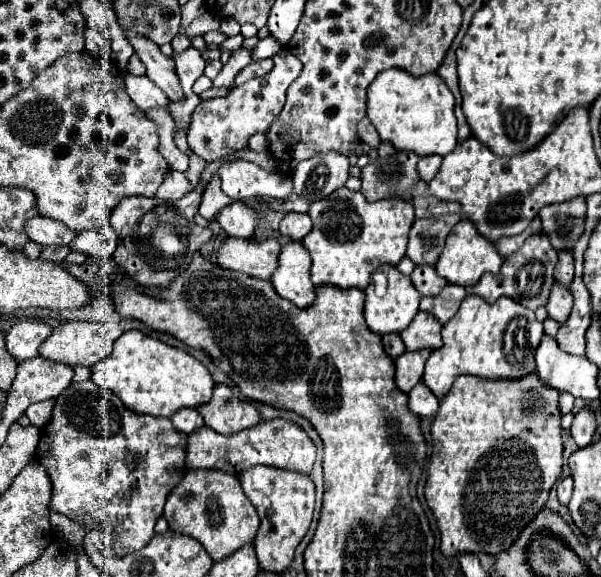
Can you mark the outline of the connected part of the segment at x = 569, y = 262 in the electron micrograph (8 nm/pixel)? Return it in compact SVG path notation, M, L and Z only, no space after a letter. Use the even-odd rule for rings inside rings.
M558 253L558 265L554 271L554 279L556 283L568 287L574 279L574 259L572 253Z

